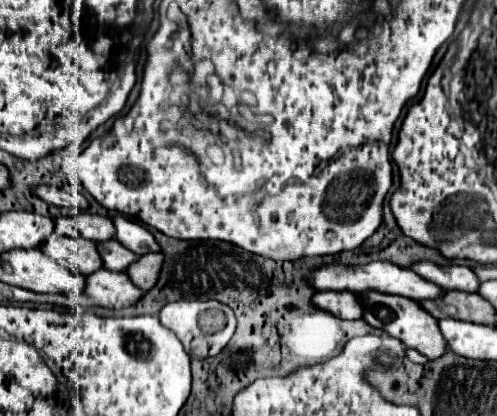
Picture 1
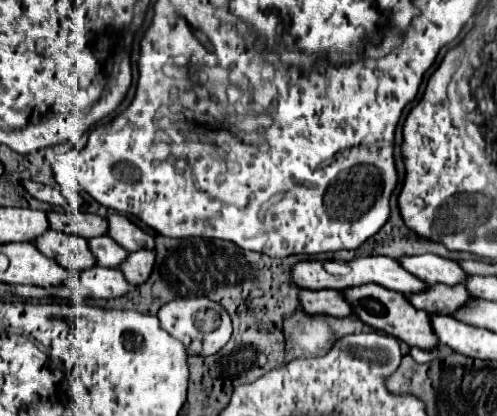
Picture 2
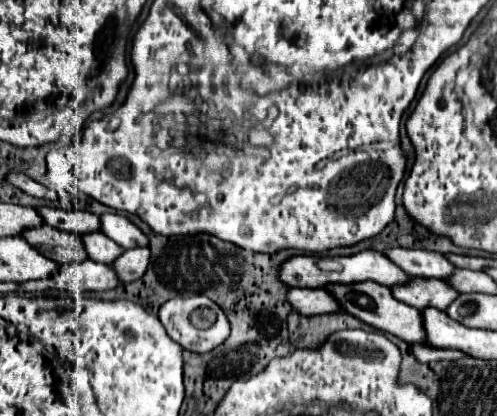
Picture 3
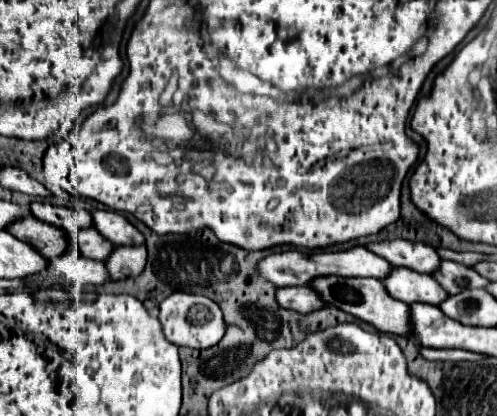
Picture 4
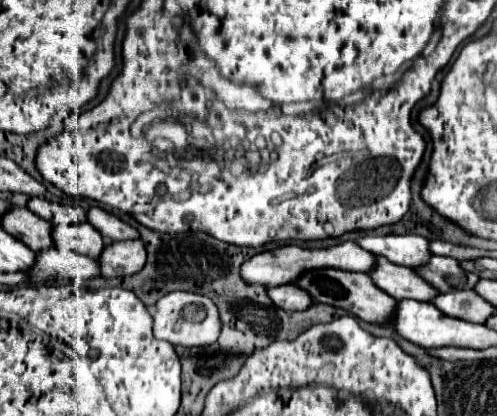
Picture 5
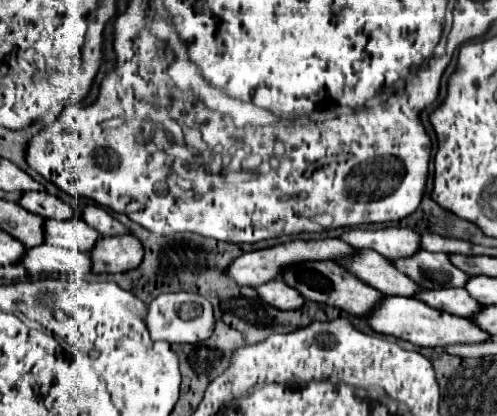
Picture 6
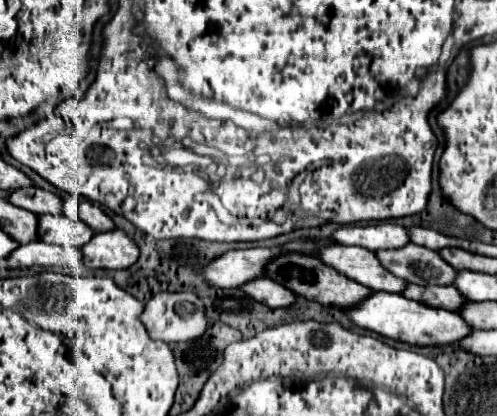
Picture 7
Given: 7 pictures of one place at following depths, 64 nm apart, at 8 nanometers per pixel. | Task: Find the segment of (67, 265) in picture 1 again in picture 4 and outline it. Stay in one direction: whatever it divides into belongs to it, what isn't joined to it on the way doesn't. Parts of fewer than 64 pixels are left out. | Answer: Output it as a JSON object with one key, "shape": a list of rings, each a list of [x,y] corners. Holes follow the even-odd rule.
{"shape":[[[28,216],[28,220],[20,220],[20,224],[12,224],[8,228],[16,238],[24,240],[32,248],[36,248],[44,258],[58,258],[66,254],[68,250],[68,236],[64,230],[44,224],[42,220],[36,220],[34,216]]]}

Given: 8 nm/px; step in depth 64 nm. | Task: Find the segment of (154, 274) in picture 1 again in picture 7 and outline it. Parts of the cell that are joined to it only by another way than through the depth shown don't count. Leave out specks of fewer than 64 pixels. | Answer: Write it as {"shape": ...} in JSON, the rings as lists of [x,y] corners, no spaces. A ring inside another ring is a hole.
{"shape":[[[124,230],[94,234],[82,252],[84,264],[90,270],[124,270],[130,268],[140,256],[136,242],[132,242]]]}

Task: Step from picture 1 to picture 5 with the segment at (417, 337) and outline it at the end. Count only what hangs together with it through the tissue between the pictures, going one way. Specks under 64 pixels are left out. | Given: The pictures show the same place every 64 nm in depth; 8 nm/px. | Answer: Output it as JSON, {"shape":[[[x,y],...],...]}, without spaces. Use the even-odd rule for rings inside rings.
{"shape":[[[334,268],[328,270],[312,270],[312,272],[304,272],[304,276],[300,276],[300,280],[296,282],[300,288],[304,288],[314,302],[322,302],[322,304],[330,304],[336,308],[342,308],[346,312],[350,312],[352,316],[370,322],[370,324],[388,324],[394,318],[394,312],[398,308],[398,302],[384,294],[368,274],[354,274],[354,272],[338,272]]]}

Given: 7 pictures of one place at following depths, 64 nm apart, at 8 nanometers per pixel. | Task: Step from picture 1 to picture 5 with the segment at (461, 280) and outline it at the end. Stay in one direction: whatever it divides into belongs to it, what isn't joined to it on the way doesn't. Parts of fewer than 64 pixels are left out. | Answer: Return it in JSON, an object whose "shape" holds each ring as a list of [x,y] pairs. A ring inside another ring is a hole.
{"shape":[[[362,236],[356,242],[364,250],[408,268],[420,268],[422,264],[428,264],[428,258],[432,256],[428,240],[422,236]]]}

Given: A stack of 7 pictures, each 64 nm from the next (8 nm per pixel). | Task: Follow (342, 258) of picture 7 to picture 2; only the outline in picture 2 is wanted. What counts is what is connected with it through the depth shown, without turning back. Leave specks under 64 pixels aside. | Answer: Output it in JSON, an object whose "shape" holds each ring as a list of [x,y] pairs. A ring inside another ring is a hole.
{"shape":[[[434,284],[428,292],[420,292],[416,296],[406,296],[412,306],[426,310],[430,314],[454,314],[462,306],[468,304],[470,292],[464,286],[444,286]]]}

